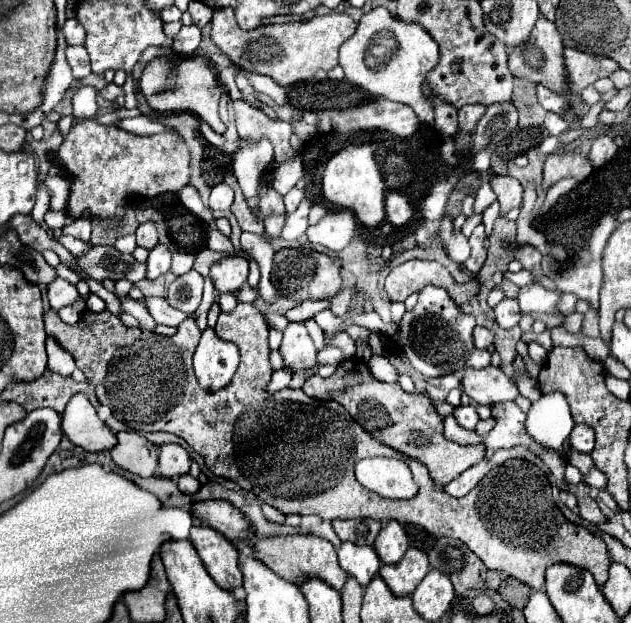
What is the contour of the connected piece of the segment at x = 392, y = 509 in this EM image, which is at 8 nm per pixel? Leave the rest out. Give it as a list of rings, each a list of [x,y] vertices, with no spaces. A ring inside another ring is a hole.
[[[239,302],[233,312],[221,312],[217,322],[217,334],[223,340],[235,342],[241,352],[241,364],[235,372],[231,384],[219,392],[207,394],[197,386],[191,358],[199,342],[199,328],[195,320],[189,316],[179,324],[177,334],[159,336],[155,332],[147,332],[141,328],[125,328],[117,322],[109,310],[99,314],[83,312],[77,324],[65,324],[55,310],[45,314],[45,330],[73,356],[77,368],[87,376],[89,382],[95,384],[97,398],[101,404],[109,406],[113,416],[127,424],[131,430],[139,432],[171,432],[181,436],[197,454],[205,458],[207,468],[227,480],[237,482],[243,490],[257,494],[265,504],[275,506],[283,514],[317,514],[323,520],[347,520],[369,516],[375,520],[391,520],[395,518],[401,524],[417,524],[431,532],[433,536],[449,536],[459,538],[469,546],[469,550],[485,562],[489,570],[505,572],[529,588],[543,590],[545,584],[545,568],[557,562],[567,562],[589,570],[595,576],[595,582],[603,586],[607,582],[607,570],[611,566],[609,550],[603,544],[601,536],[591,534],[587,528],[571,524],[561,510],[555,506],[551,498],[551,484],[547,484],[547,476],[531,462],[523,458],[513,458],[501,468],[493,468],[467,496],[453,498],[443,488],[439,490],[431,480],[425,464],[403,456],[401,452],[377,442],[371,438],[353,418],[351,414],[337,402],[327,400],[327,404],[317,404],[315,398],[309,398],[303,390],[283,388],[279,392],[267,392],[267,384],[273,374],[273,366],[269,362],[269,344],[267,344],[267,324],[263,314],[247,302]],[[385,456],[397,458],[409,464],[413,472],[413,480],[419,486],[417,496],[409,500],[387,500],[379,494],[361,486],[353,474],[355,464],[361,458]]]

